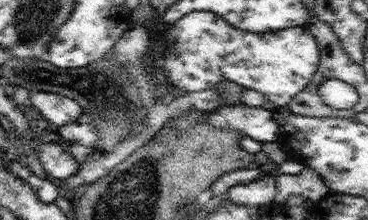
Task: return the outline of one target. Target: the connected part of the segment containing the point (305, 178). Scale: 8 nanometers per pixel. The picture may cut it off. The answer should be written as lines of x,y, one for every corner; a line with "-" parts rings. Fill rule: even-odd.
307,164
302,165
302,171
297,175
277,174
275,181
277,181
277,195
273,203
276,204
285,203
292,194
303,195
317,202
330,192
323,178

